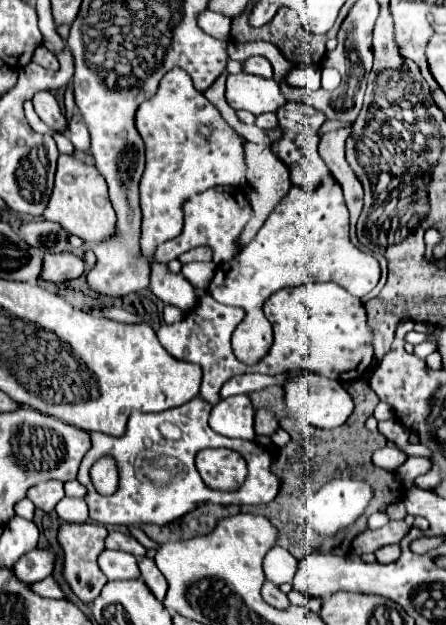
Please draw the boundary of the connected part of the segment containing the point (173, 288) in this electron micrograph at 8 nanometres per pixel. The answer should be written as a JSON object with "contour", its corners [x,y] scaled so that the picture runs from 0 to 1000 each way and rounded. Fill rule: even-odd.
{"contour":[[[343,422],[334,461],[370,486],[401,490],[415,499],[442,483],[437,461],[406,438],[383,438],[370,422]]]}

